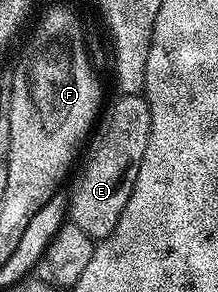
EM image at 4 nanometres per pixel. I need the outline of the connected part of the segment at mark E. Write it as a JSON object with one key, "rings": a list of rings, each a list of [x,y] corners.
{"rings":[[[121,94],[116,98],[118,100],[110,108],[108,105],[100,113],[84,145],[83,155],[80,157],[81,169],[78,170],[73,185],[67,188],[68,219],[95,242],[106,240],[111,230],[115,230],[115,222],[119,222],[119,214],[123,214],[127,198],[131,198],[135,174],[139,174],[139,162],[143,162],[147,138],[151,134],[151,110],[144,95]]]}

